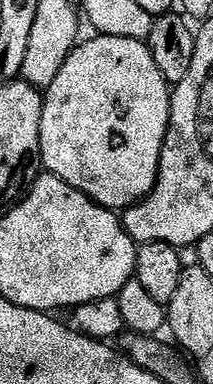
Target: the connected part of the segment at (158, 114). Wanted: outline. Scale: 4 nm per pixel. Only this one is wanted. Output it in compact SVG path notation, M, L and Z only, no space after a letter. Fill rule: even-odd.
M99 34L94 37L88 42L83 40L76 45L65 60L65 64L61 64L61 72L57 72L57 80L53 80L53 84L48 86L43 94L43 111L41 112L42 169L48 174L65 180L65 184L77 188L82 194L93 199L96 204L105 207L106 210L122 212L127 207L142 202L155 186L155 181L159 175L161 148L167 135L167 126L171 122L172 87L165 80L165 76L161 76L161 68L157 68L157 63L153 61L151 50L147 47L146 41L137 38L109 36L108 34Z

